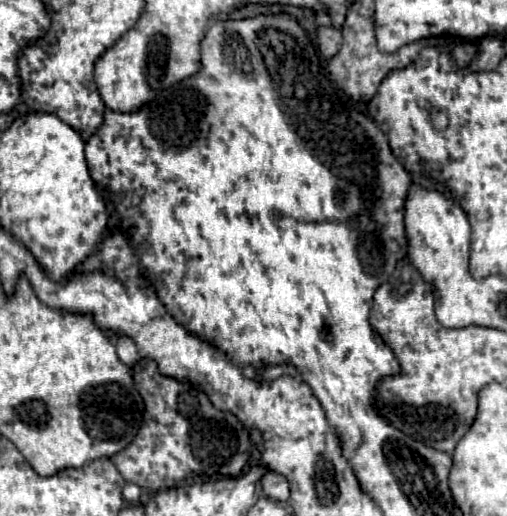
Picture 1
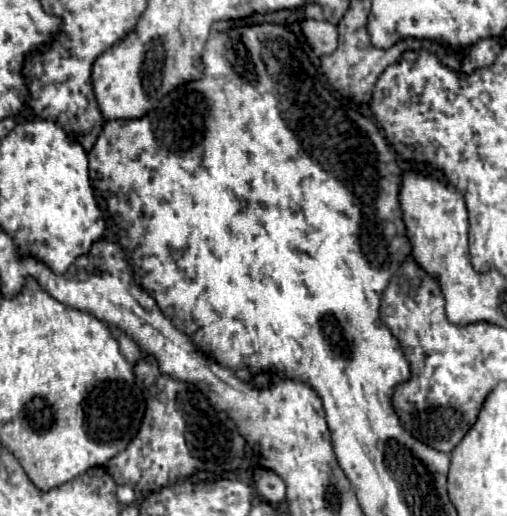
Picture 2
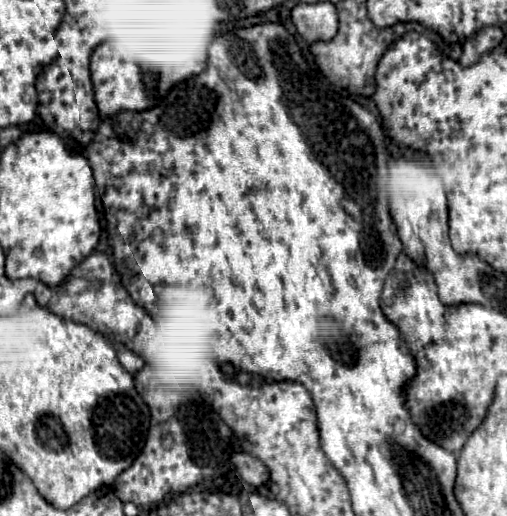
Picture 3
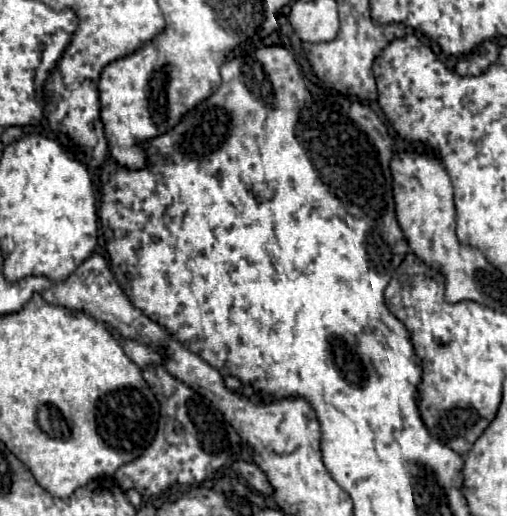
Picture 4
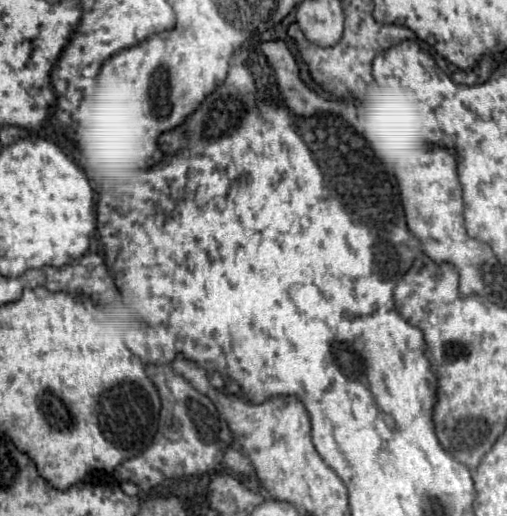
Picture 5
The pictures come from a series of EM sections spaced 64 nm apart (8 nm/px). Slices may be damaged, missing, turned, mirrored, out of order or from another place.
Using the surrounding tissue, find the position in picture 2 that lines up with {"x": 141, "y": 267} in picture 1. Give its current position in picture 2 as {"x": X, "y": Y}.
{"x": 142, "y": 268}

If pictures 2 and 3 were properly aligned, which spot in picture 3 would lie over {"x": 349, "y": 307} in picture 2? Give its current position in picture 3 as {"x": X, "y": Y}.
{"x": 347, "y": 308}

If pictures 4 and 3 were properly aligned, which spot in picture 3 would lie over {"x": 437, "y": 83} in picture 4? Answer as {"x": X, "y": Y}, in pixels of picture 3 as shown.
{"x": 437, "y": 76}

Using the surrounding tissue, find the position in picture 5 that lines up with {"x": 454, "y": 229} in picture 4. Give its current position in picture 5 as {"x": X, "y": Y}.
{"x": 465, "y": 230}

